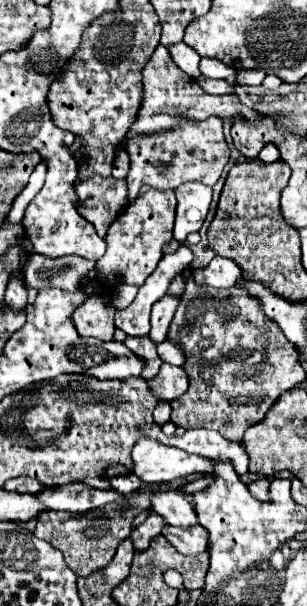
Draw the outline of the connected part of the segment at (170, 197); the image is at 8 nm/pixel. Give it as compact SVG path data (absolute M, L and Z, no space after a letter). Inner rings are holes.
M144 187L132 207L126 207L118 219L108 227L104 237L106 253L102 259L96 261L98 279L104 287L112 289L118 283L142 287L148 275L156 269L158 261L162 259L162 247L172 241L172 227L176 217L176 195L170 191L152 191L152 187Z

